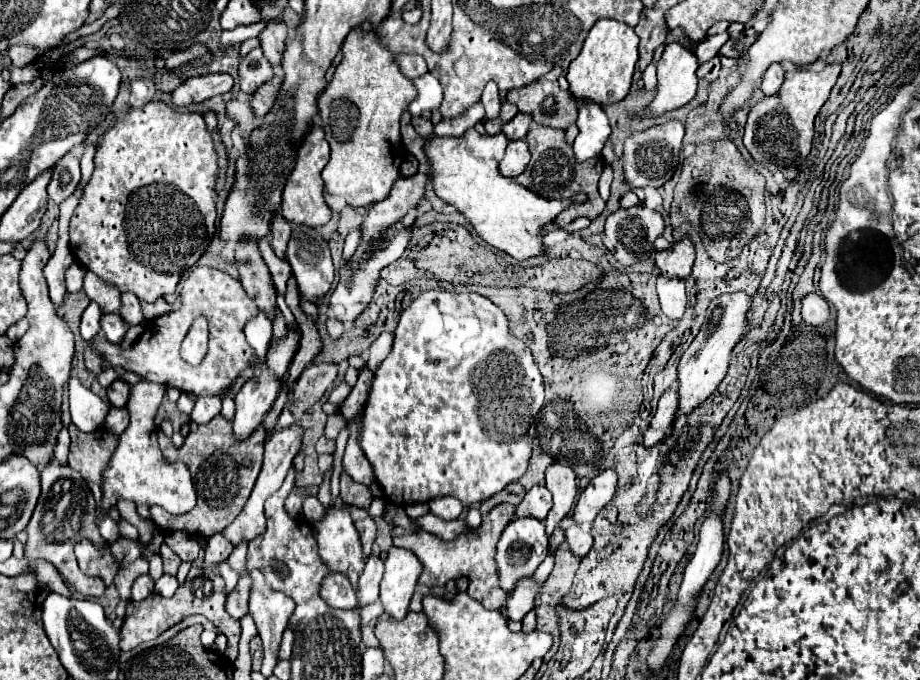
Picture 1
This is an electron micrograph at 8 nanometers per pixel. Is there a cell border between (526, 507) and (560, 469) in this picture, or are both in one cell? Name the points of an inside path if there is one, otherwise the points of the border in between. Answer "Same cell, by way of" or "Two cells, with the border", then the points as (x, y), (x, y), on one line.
Two cells, with the border (544, 484), (546, 485), (546, 488), (552, 493), (553, 496), (553, 508), (550, 510), (548, 517), (544, 521)

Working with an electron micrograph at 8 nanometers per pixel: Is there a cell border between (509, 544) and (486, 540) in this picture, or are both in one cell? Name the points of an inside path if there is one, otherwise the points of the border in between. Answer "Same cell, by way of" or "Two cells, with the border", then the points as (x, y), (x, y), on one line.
Two cells, with the border (508, 596), (506, 593), (503, 593), (502, 587), (499, 585), (495, 555), (497, 543), (502, 532), (515, 517)

